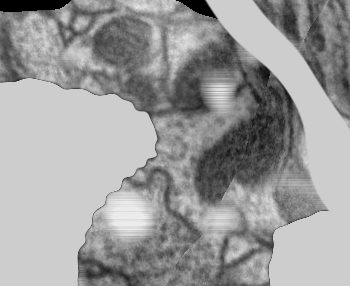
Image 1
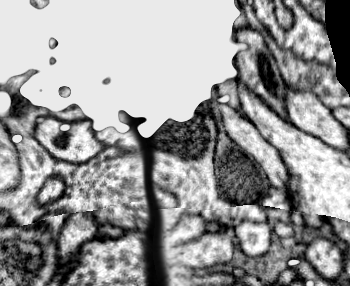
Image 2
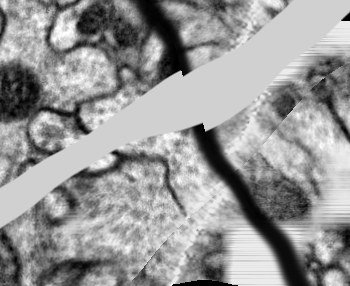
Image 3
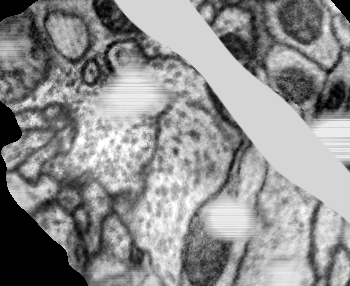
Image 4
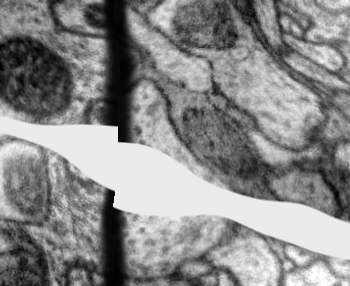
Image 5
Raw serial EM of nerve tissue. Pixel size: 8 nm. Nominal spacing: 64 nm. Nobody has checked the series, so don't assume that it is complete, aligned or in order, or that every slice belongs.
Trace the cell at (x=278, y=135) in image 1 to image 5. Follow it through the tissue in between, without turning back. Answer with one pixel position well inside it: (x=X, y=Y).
(x=150, y=237)

